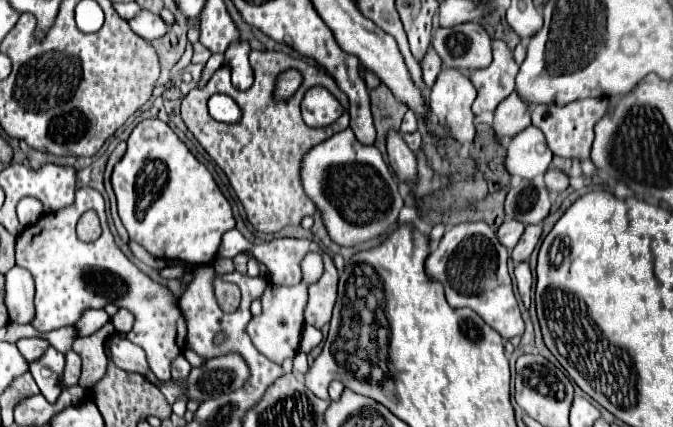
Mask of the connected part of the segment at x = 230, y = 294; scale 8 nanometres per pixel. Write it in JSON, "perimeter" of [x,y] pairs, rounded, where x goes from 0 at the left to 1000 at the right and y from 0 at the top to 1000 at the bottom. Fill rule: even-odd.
{"perimeter":[[[319,656],[319,693],[322,693],[322,707],[328,717],[328,726],[334,731],[346,731],[352,726],[355,717],[355,703],[358,703],[358,689],[352,679],[349,665],[337,665],[331,656]]]}

